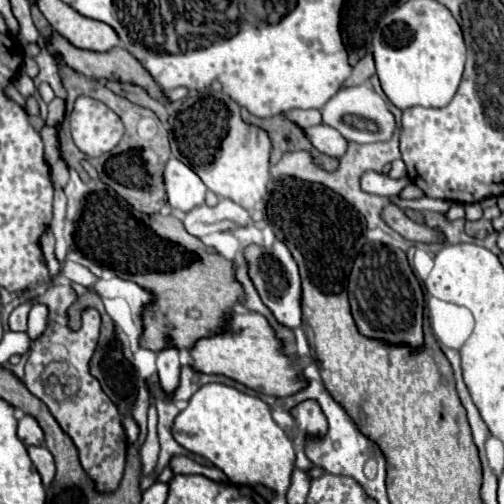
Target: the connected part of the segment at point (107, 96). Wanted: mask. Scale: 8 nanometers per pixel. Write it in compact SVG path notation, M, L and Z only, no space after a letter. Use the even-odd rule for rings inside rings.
M62 68L62 74L64 74L66 90L68 90L68 98L66 98L68 110L70 110L70 106L74 104L74 100L78 96L90 96L90 98L96 98L96 100L104 102L124 122L126 132L124 132L122 140L120 140L120 144L104 160L104 174L108 176L108 180L126 190L126 202L134 210L144 212L144 214L156 214L156 212L160 212L168 204L168 198L164 194L164 180L162 180L164 164L170 158L170 144L168 144L168 132L166 132L166 128L160 126L160 122L158 122L156 114L152 114L152 110L136 106L130 100L126 100L126 98L110 92L102 82L94 82L94 80L86 78L86 76L80 76L78 72L74 72L70 68ZM142 120L148 126L138 128L138 124Z

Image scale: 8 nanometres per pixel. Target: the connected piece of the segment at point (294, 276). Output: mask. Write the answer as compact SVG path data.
M274 240L272 246L250 244L244 250L244 258L248 264L248 276L252 278L252 284L256 286L256 292L260 294L264 306L274 314L276 322L290 330L302 328L302 284L298 266L286 244L280 240Z

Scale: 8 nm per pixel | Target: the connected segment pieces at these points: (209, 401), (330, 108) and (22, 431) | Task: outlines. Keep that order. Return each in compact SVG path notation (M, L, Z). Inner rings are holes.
M224 384L202 386L172 424L174 440L192 454L208 458L232 484L262 484L278 494L286 494L294 468L294 446L288 434L272 420L270 408L256 396L244 394Z
M354 86L354 88L340 88L334 98L326 102L326 106L320 110L322 122L336 128L346 140L368 144L368 142L388 142L396 130L394 114L388 110L386 102L372 90L372 86Z
M24 416L22 420L18 420L18 438L26 446L40 446L44 442L42 428L38 426L38 422L32 416Z

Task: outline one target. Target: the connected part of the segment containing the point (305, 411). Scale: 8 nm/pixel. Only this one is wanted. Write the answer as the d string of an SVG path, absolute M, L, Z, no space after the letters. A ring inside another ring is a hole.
M304 400L288 410L292 420L296 422L296 430L304 430L310 438L318 440L324 436L324 430L328 430L328 422L324 418L324 412L320 410L318 402Z

